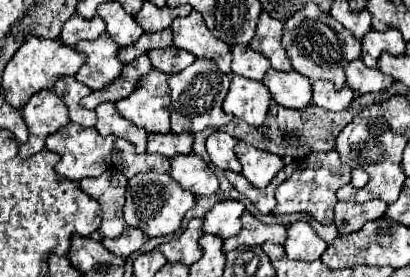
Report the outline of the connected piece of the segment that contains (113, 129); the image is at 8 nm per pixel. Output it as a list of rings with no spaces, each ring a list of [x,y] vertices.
[[[104,102],[96,108],[96,114],[98,114],[98,122],[96,122],[96,130],[102,134],[102,136],[108,136],[108,134],[114,134],[118,138],[126,138],[130,140],[134,146],[136,146],[136,152],[142,154],[146,152],[146,130],[128,122],[116,108],[114,104],[110,102]]]

